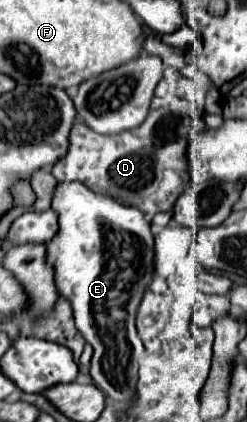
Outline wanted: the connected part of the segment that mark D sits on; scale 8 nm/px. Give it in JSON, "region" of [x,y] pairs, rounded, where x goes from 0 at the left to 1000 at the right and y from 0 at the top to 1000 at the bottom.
{"region":[[[713,235],[713,244],[623,258],[575,301],[502,310],[486,320],[397,320],[340,291],[308,291],[283,315],[283,353],[267,372],[211,396],[211,415],[251,434],[348,434],[348,443],[372,453],[437,462],[494,486],[559,491],[599,514],[648,500],[688,500],[737,448],[688,457],[672,481],[632,481],[607,462],[640,448],[672,400],[713,400],[745,424],[761,424],[761,315],[777,306],[777,282],[761,277],[753,244],[761,239],[745,235]]]}

